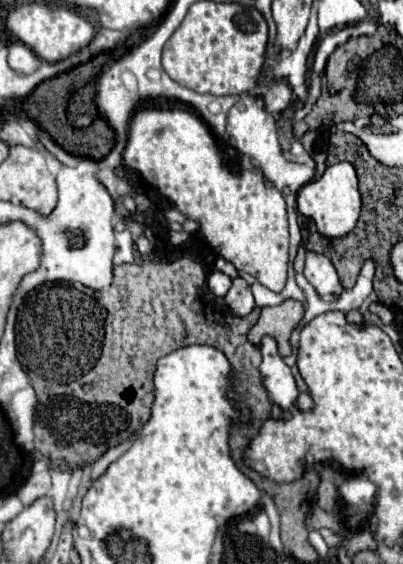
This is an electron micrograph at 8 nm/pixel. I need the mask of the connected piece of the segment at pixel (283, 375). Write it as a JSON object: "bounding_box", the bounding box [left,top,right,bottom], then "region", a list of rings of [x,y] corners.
{"bounding_box":[260,335,298,409],"region":[[[266,335],[260,343],[260,353],[262,353],[262,363],[260,363],[260,373],[264,377],[264,387],[270,393],[270,399],[278,403],[282,409],[294,407],[294,401],[298,397],[298,389],[292,377],[290,367],[284,363],[284,359],[278,353],[278,345],[274,337]]]}

